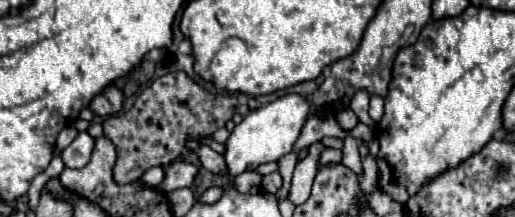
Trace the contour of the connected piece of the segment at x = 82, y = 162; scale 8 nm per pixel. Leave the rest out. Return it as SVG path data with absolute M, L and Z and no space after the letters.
M80 132L76 140L62 150L62 162L68 168L82 168L90 162L92 148L94 148L94 138L88 132Z

